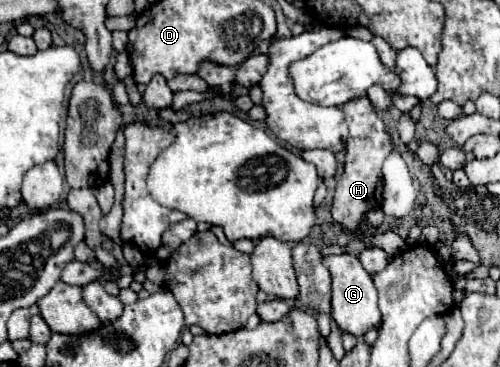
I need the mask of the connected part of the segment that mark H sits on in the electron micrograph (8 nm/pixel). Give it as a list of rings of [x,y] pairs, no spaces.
[[[358,97],[342,105],[346,115],[346,123],[350,127],[350,135],[346,141],[346,161],[344,173],[338,179],[334,203],[332,203],[332,217],[336,223],[344,225],[350,231],[358,231],[358,225],[364,221],[364,215],[380,207],[382,203],[382,163],[392,151],[390,135],[384,127],[384,121],[378,117],[376,109],[368,101],[368,97]]]

